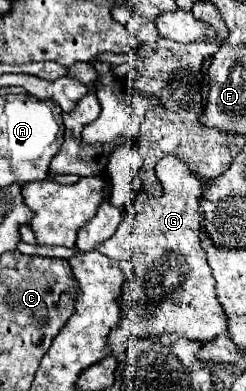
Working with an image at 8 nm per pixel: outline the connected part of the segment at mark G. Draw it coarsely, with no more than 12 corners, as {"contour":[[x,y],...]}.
{"contour":[[177,157],[155,165],[95,247],[133,259],[107,337],[227,333],[199,243],[203,183]]}

